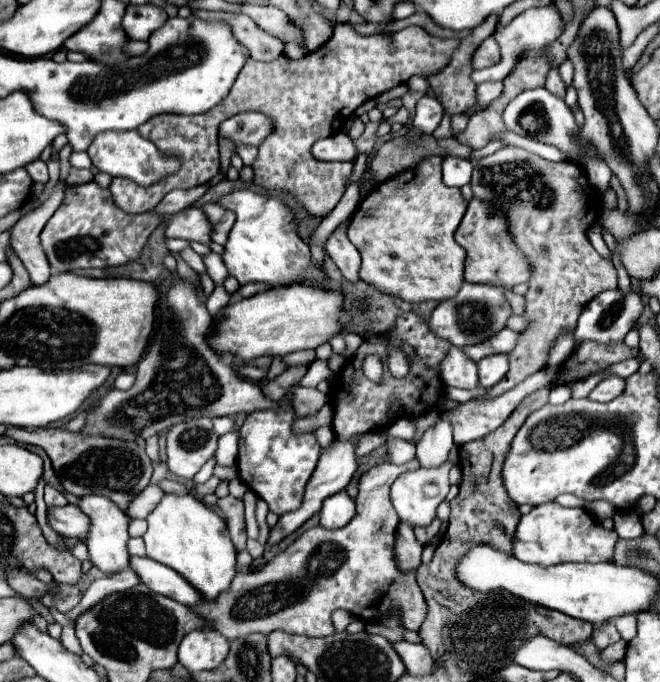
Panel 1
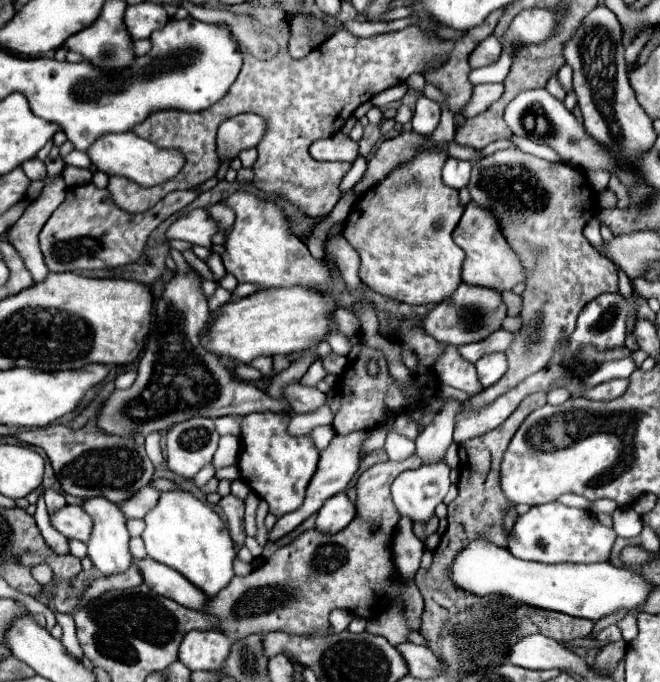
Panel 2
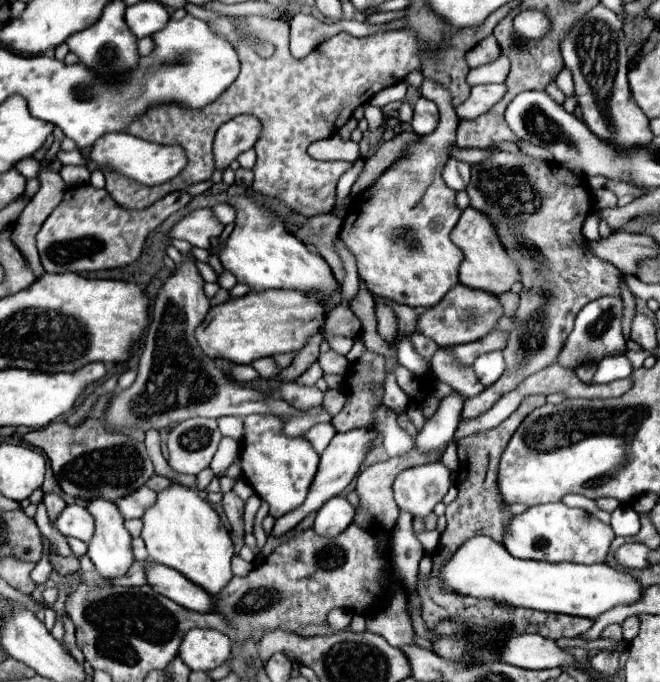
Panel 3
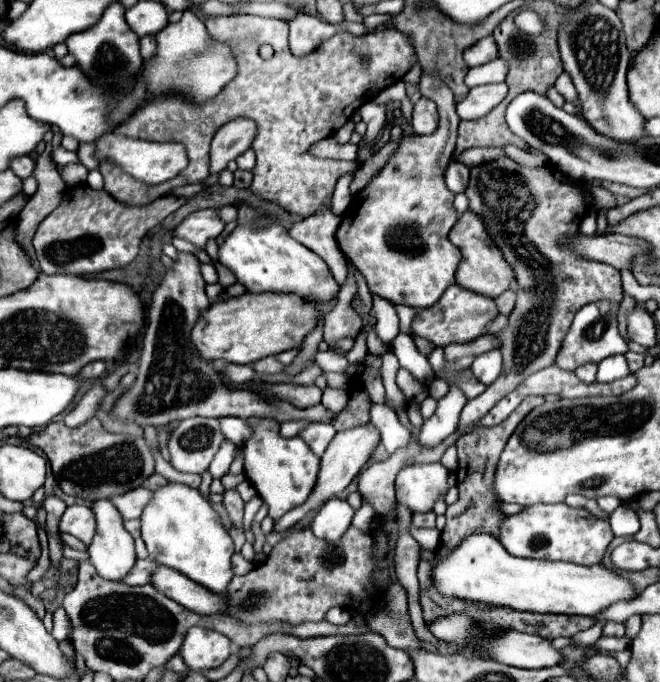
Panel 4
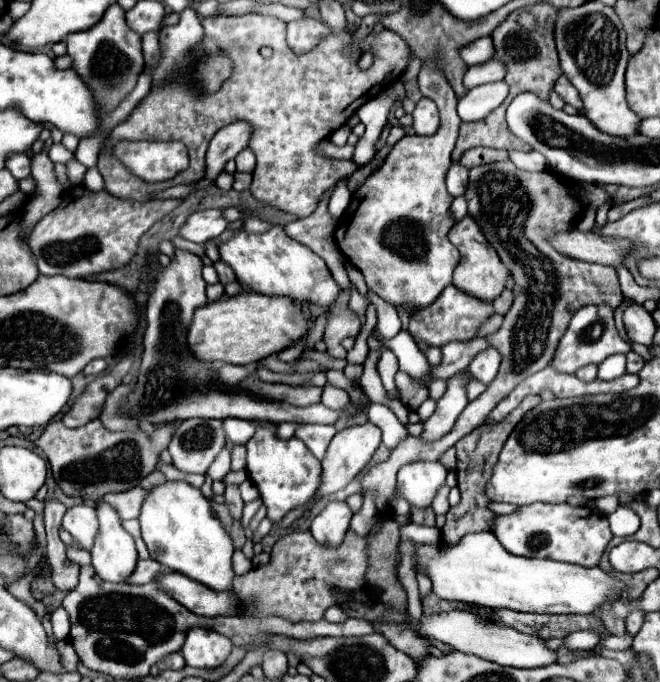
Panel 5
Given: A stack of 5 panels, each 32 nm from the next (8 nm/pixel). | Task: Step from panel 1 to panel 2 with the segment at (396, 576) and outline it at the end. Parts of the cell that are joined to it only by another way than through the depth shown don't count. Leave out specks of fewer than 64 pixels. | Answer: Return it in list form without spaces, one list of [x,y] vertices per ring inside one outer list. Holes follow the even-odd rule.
[[[412,454],[406,460],[386,460],[374,464],[358,476],[356,518],[338,534],[322,534],[306,530],[290,544],[278,548],[260,568],[248,576],[234,576],[232,582],[214,596],[206,610],[222,622],[222,632],[230,640],[248,634],[266,634],[282,630],[290,634],[318,634],[330,630],[328,614],[334,608],[344,608],[356,616],[370,618],[380,606],[388,606],[394,598],[402,598],[404,614],[412,630],[418,628],[422,616],[422,596],[414,582],[402,582],[394,576],[392,562],[392,532],[398,524],[398,510],[392,502],[392,480],[410,468],[422,466],[422,458]]]

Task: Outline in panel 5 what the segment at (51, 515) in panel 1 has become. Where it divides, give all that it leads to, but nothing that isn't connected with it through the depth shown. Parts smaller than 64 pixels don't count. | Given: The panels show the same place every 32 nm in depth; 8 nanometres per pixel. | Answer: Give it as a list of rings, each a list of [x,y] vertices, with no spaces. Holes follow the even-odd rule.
[[[74,506],[64,514],[62,526],[72,534],[74,548],[90,550],[98,536],[98,514],[96,508],[90,506]]]

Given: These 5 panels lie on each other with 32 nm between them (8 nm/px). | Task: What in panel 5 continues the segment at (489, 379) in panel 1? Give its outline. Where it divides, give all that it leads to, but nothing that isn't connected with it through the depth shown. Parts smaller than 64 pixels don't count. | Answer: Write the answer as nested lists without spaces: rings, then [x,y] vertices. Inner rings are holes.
[[[486,348],[474,356],[474,360],[468,366],[468,372],[476,380],[488,384],[498,374],[498,366],[500,366],[500,354],[494,348]]]

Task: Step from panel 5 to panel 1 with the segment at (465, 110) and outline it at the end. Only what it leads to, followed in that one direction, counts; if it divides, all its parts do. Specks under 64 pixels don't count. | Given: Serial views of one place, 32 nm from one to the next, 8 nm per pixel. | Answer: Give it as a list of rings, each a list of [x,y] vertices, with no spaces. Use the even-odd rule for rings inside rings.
[[[486,82],[476,86],[476,106],[472,110],[468,110],[466,114],[472,116],[476,112],[482,112],[490,106],[492,100],[496,100],[502,94],[502,82]]]

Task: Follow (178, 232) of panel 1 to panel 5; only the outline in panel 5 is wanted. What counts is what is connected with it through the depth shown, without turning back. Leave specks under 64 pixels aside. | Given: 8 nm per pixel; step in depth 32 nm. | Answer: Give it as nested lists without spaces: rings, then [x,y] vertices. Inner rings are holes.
[[[202,210],[202,212],[194,212],[186,220],[186,224],[180,230],[180,236],[190,242],[204,244],[220,236],[226,228],[228,228],[228,220],[222,216],[220,210]]]

